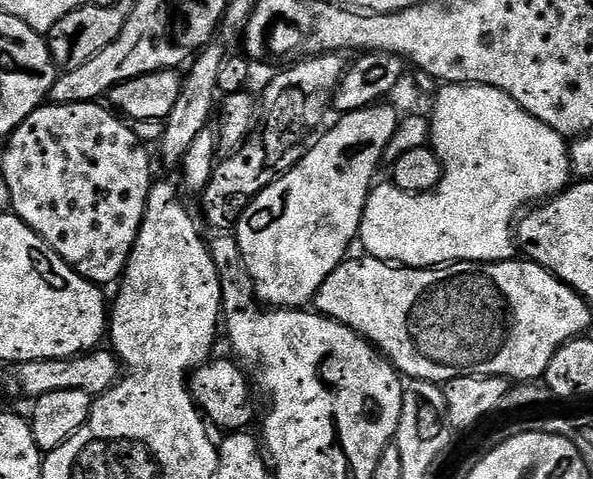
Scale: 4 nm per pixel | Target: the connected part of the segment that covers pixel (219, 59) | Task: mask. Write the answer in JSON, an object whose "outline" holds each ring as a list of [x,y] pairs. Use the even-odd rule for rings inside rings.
{"outline":[[[211,41],[210,45],[189,63],[182,80],[180,97],[176,100],[176,105],[172,107],[172,112],[165,118],[164,125],[161,127],[161,129],[163,128],[162,158],[170,166],[177,167],[181,163],[188,148],[192,148],[192,143],[196,141],[196,136],[200,136],[200,132],[211,125],[210,117],[213,114],[215,117],[216,102],[214,106],[214,98],[219,97],[216,80],[220,76],[220,64],[228,57],[225,44],[218,41]]]}

